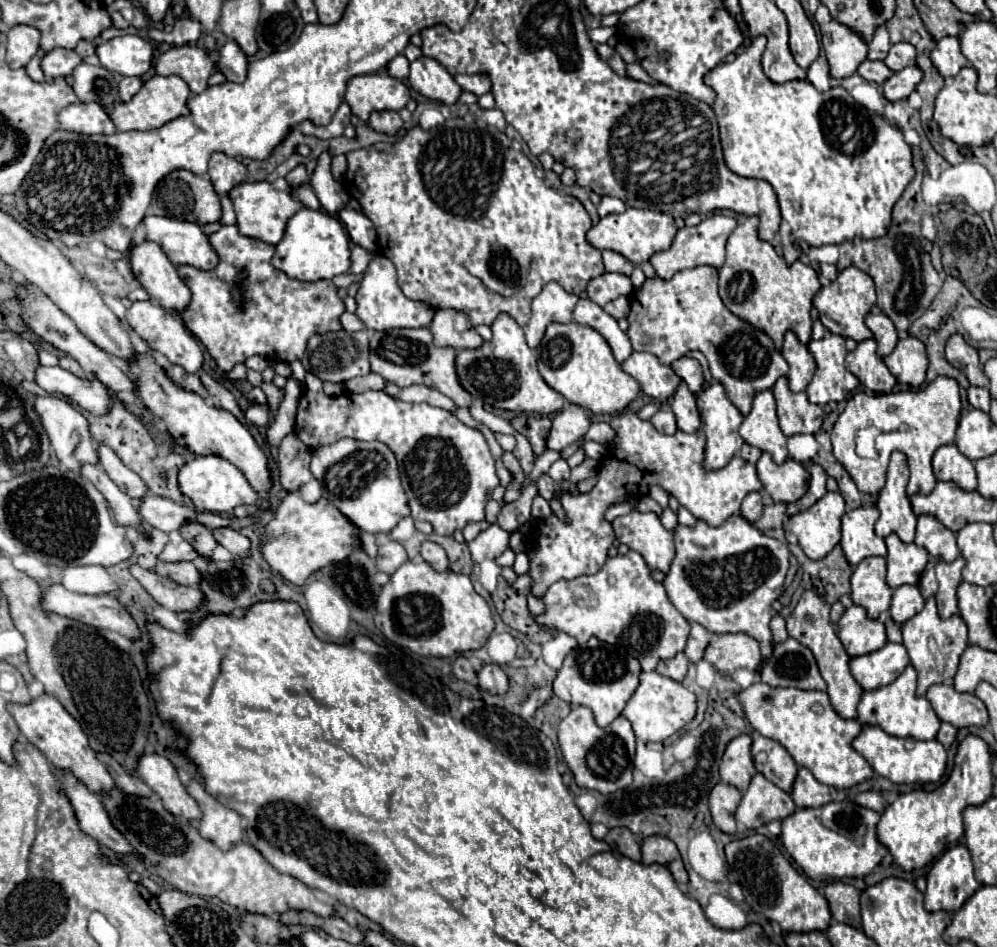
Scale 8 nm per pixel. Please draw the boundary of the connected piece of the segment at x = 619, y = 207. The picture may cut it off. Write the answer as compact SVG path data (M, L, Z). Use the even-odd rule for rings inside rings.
M602 196L602 202L598 204L598 214L604 218L608 214L620 214L626 210L626 204L616 196Z

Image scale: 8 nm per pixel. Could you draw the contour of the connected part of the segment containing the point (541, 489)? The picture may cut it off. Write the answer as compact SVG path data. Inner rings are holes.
M544 474L544 478L540 478L538 480L538 494L544 498L544 500L550 500L552 496L554 496L554 488L556 488L556 482L548 476L548 474Z

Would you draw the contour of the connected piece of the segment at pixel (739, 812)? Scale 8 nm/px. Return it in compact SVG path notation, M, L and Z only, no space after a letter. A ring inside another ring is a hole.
M754 774L750 786L742 794L736 808L736 820L750 830L756 830L770 820L784 820L796 810L790 794L780 790L776 784L764 778L764 774Z

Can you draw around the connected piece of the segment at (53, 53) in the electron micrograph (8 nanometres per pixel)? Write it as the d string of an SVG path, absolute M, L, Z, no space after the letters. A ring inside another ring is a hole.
M54 48L42 56L42 70L46 78L58 78L58 76L70 76L72 70L82 62L82 58L74 50L66 48Z

